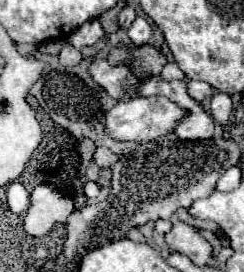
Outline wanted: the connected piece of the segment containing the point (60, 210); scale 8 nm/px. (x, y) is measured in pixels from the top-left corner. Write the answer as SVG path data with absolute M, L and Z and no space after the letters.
M36 187L30 195L24 229L28 235L42 237L52 229L54 223L64 223L72 211L74 203L70 195L64 195L50 187Z

